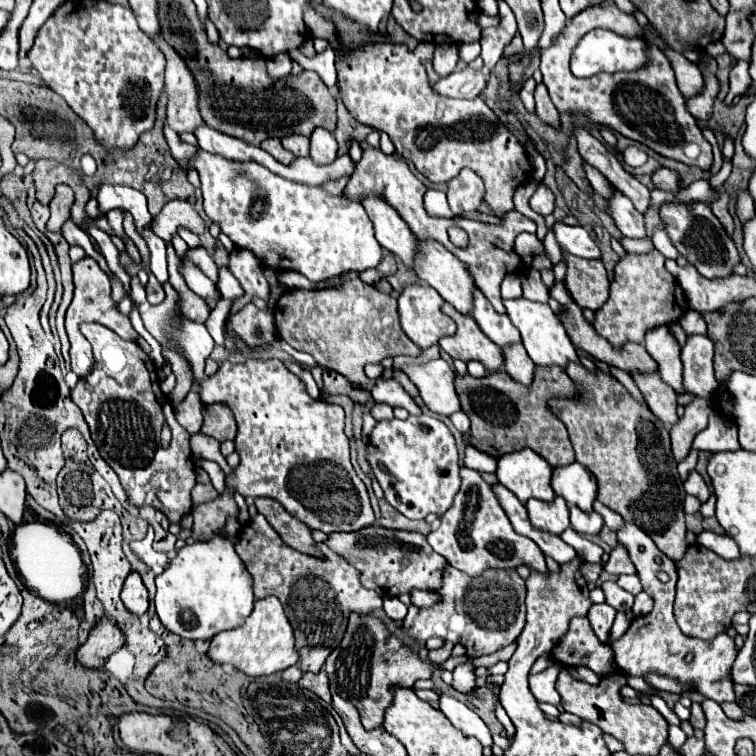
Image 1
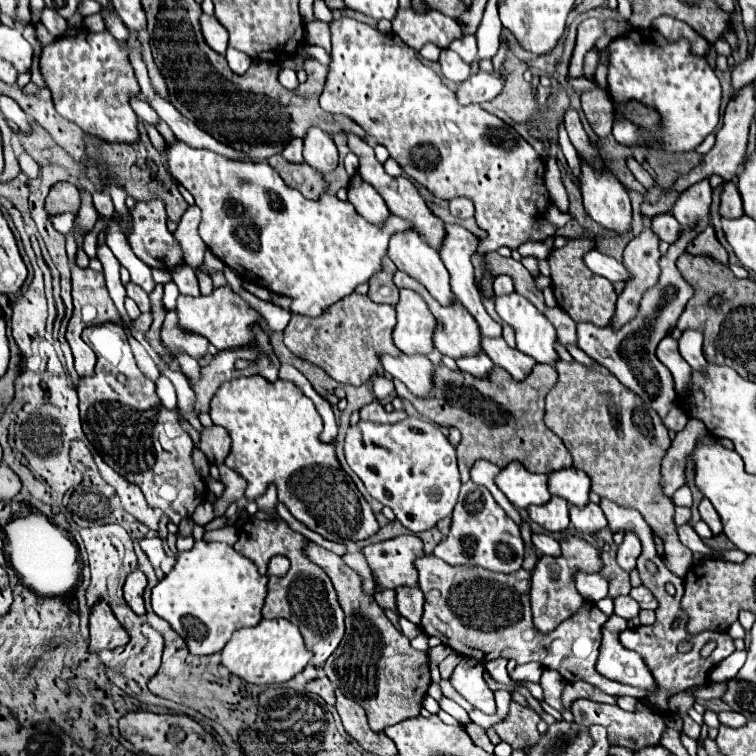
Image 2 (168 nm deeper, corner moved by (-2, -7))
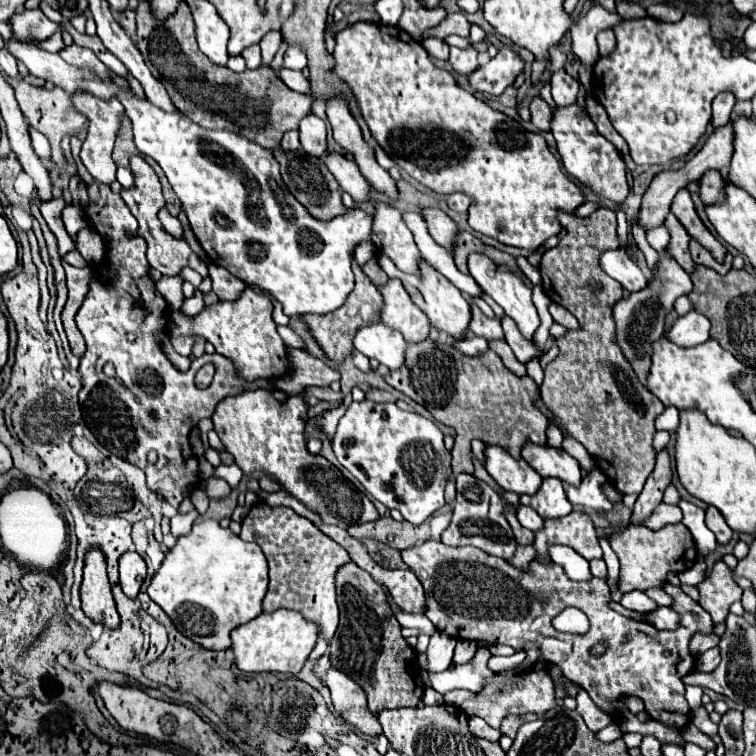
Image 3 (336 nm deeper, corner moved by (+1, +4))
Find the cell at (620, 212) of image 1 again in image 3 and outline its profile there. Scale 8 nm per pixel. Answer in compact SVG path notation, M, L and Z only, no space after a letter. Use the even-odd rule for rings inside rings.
M579 105L557 107L553 113L553 121L551 121L551 133L557 141L557 151L561 153L563 165L569 175L573 175L583 185L587 185L597 197L611 199L615 203L625 201L625 197L629 195L629 187L627 187L623 159L621 159L619 151L613 147L613 143L609 143L595 129L595 125L585 109L581 109Z

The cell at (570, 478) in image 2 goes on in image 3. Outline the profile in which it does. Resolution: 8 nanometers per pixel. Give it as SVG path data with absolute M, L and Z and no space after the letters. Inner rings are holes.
M525 445L521 455L541 477L557 477L573 487L581 483L581 467L577 459L563 449Z

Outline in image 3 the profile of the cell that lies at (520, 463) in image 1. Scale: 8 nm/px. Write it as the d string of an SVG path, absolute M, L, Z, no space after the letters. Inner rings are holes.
M497 445L487 447L485 455L487 455L487 463L485 463L487 473L505 491L513 491L517 495L523 493L531 495L539 491L543 477L531 465L527 465L527 461L513 459L505 449L499 449Z

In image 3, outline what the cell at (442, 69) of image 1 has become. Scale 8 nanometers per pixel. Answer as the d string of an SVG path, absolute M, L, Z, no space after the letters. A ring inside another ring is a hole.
M451 47L451 55L449 55L449 63L453 65L453 69L461 75L469 75L475 71L477 67L477 51L473 47L467 49L459 49L459 47Z

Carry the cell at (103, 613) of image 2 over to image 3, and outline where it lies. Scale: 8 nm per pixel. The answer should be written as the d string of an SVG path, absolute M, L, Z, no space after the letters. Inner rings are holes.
M91 549L85 557L81 583L81 601L85 615L109 629L117 629L121 619L111 595L111 585L107 579L107 563L99 549Z

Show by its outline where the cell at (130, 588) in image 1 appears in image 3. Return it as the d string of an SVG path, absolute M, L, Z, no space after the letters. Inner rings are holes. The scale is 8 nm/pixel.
M135 551L123 553L123 557L119 559L119 583L123 587L123 593L129 599L137 599L145 573L147 573L147 567L139 553Z

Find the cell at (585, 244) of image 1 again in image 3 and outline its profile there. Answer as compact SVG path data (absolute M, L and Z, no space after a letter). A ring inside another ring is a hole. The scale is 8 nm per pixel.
M625 247L603 251L599 257L599 265L609 277L619 281L627 291L639 291L647 285L647 277L639 269L639 265L631 259Z

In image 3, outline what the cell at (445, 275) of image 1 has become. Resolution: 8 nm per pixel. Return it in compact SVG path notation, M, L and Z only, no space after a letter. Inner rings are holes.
M375 203L375 207L377 211L375 211L373 243L377 251L387 255L401 271L417 275L423 257L417 249L417 243L413 241L413 233L401 219L401 211L393 209L387 203Z

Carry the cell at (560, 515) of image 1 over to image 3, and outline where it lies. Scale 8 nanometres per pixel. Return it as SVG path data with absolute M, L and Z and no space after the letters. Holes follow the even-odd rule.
M553 477L543 479L543 485L535 495L521 495L521 505L535 509L543 519L563 517L573 511L571 503L565 497L563 483Z

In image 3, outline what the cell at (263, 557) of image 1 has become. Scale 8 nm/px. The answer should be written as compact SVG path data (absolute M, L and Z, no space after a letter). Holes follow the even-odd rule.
M257 501L241 521L243 541L255 541L269 561L269 589L263 599L263 611L291 609L317 625L319 637L329 641L339 623L335 601L335 573L349 559L345 547L319 531L309 519L287 507L269 507Z

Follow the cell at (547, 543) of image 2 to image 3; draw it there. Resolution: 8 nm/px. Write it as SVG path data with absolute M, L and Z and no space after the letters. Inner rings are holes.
M519 507L519 511L517 511L517 519L519 519L519 523L523 525L523 527L527 527L527 529L531 529L533 533L537 533L537 531L541 531L543 529L543 519L539 517L539 513L535 511L535 509L531 509L531 507Z

